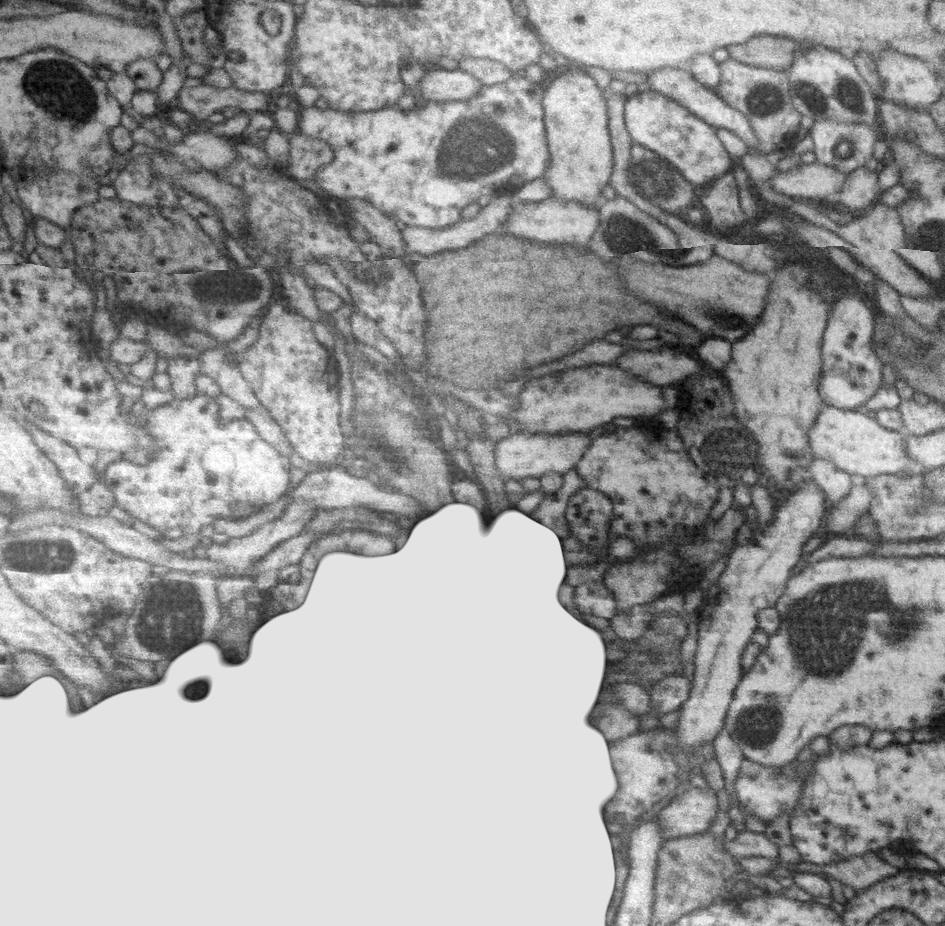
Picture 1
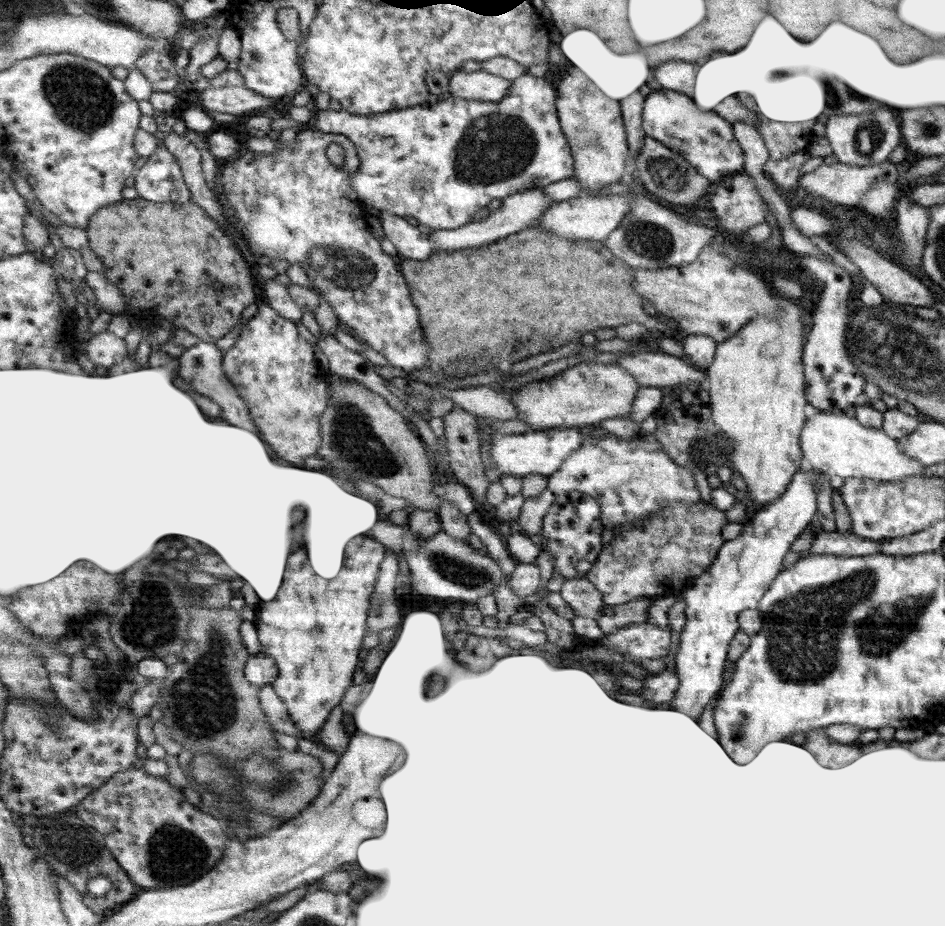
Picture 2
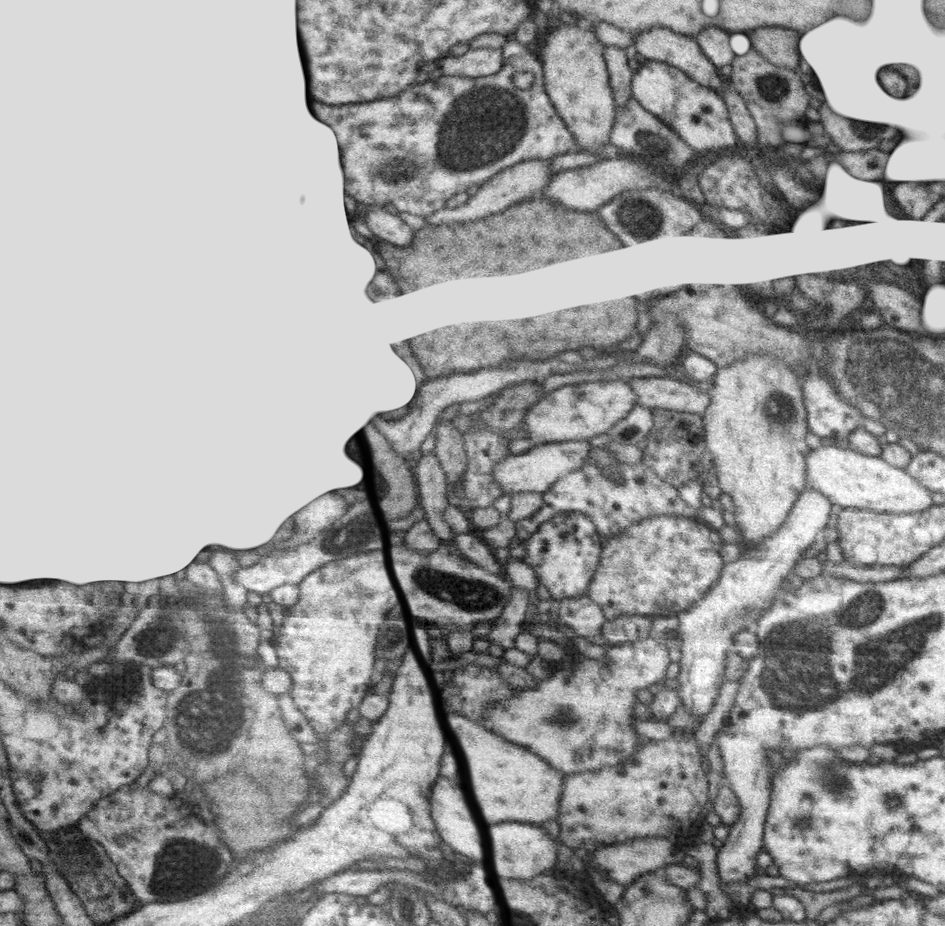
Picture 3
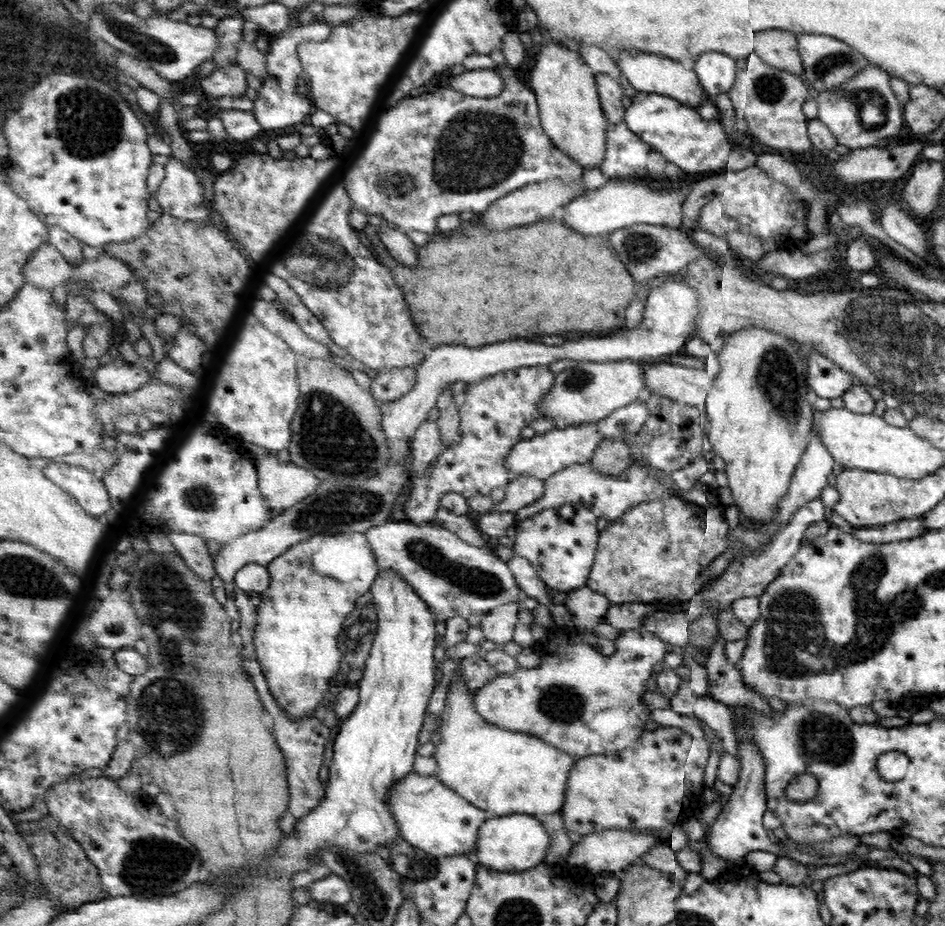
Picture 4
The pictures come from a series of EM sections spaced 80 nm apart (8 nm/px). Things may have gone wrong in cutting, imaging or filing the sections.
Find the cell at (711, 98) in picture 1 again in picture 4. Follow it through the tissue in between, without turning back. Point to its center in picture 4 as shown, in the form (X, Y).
(656, 75)

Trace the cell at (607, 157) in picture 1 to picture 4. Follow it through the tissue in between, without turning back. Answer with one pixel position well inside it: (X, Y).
(571, 109)

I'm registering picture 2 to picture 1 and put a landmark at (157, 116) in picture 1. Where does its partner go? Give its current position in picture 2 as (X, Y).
(174, 116)

